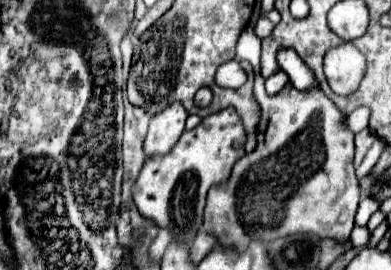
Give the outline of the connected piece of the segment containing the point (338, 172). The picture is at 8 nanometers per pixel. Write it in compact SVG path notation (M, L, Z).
M252 16L252 22L240 34L236 46L236 58L244 58L254 66L256 82L254 96L262 108L262 116L266 118L266 140L262 142L262 132L258 134L258 146L254 152L244 154L232 168L230 178L224 184L216 184L210 188L204 208L204 230L216 234L218 244L234 246L242 250L252 240L272 242L276 238L288 234L320 234L324 238L336 238L346 242L352 228L354 216L360 202L360 184L354 174L354 134L348 132L346 114L330 100L322 90L296 90L292 84L286 84L278 94L268 96L264 90L260 58L262 40L254 34L254 24L258 16Z

